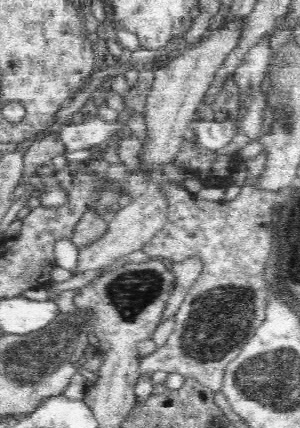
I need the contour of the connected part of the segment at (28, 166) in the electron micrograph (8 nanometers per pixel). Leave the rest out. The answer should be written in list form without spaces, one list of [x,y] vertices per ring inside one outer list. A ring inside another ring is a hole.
[[[52,129],[48,131],[43,140],[31,141],[25,146],[24,162],[22,178],[18,182],[16,188],[24,188],[24,184],[28,184],[30,177],[36,174],[37,170],[48,163],[54,156],[58,156],[65,152],[64,144],[60,139],[58,130]]]

